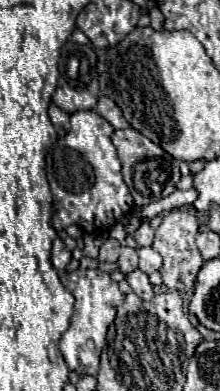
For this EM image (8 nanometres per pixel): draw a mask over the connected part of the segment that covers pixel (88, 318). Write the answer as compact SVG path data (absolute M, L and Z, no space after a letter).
M80 267L74 273L64 273L62 283L70 289L76 303L74 303L70 327L60 337L60 351L70 371L76 371L78 375L96 375L100 363L100 351L106 341L106 331L116 317L116 307L122 305L124 301L124 293L120 293L118 283L114 283L110 275L100 269L92 271Z

